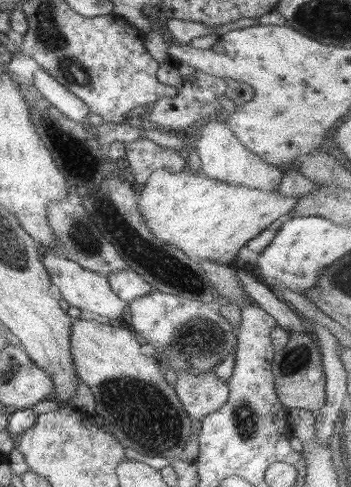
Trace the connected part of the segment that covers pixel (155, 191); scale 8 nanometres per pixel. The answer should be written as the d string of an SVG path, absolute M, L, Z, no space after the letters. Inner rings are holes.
M186 167L178 173L159 169L153 171L145 181L144 189L139 194L138 208L144 225L161 243L174 246L185 256L196 262L215 262L217 264L230 264L235 260L237 251L245 246L248 240L257 236L279 217L287 216L294 207L297 198L283 196L278 191L257 190L246 186L233 186L226 182L219 182L207 178L203 174L191 173Z

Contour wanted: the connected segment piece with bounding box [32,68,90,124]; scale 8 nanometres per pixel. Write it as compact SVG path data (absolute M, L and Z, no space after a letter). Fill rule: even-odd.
M42 68L33 74L33 86L40 95L50 102L63 116L72 121L86 124L89 107L71 94L64 86L61 86L52 76L49 76Z

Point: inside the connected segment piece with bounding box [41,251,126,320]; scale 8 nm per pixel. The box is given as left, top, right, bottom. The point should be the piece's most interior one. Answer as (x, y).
(80, 288)

